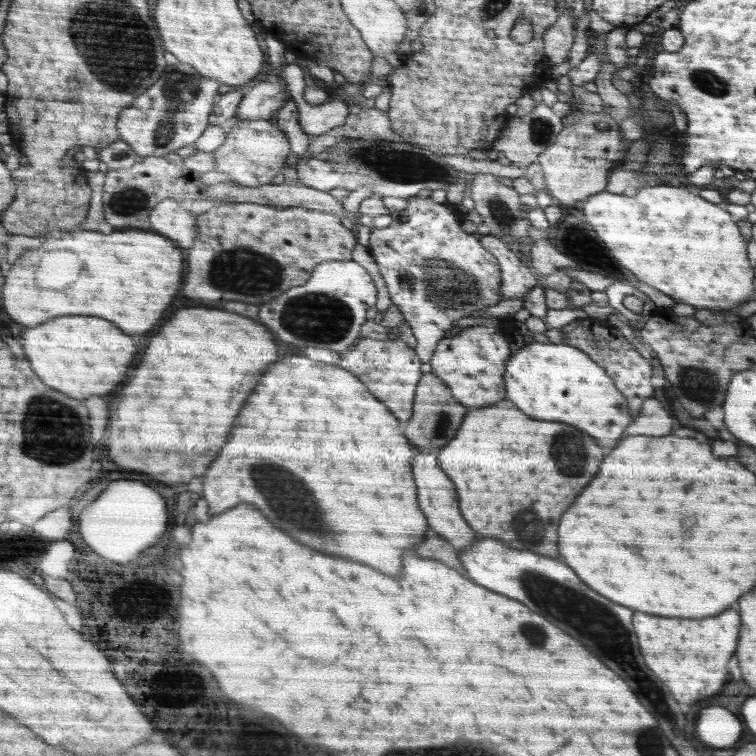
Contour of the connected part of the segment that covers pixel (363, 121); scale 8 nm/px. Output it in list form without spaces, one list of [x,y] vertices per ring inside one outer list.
[[[373,107],[362,109],[358,114],[348,113],[342,127],[332,128],[326,134],[315,138],[315,142],[312,142],[308,148],[308,154],[310,156],[318,155],[342,140],[356,139],[367,134],[388,141],[402,142],[404,140],[392,131],[392,124],[387,113]]]

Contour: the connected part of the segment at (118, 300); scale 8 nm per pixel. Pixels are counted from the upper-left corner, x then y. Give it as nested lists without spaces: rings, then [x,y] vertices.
[[[128,230],[128,232],[114,232],[114,234],[104,234],[104,232],[80,232],[73,234],[73,232],[62,232],[62,240],[52,240],[54,235],[49,236],[50,242],[46,242],[40,252],[38,250],[30,250],[24,258],[18,260],[18,264],[14,266],[12,274],[8,276],[6,282],[6,290],[4,290],[4,300],[6,300],[6,310],[10,312],[10,316],[26,326],[40,326],[44,322],[50,322],[58,316],[68,316],[68,314],[86,314],[86,316],[102,316],[108,318],[112,322],[116,322],[118,326],[122,326],[122,330],[126,330],[128,334],[144,334],[150,332],[154,328],[160,326],[168,306],[174,302],[174,296],[178,294],[180,286],[182,286],[182,276],[184,276],[184,254],[180,252],[180,248],[176,248],[168,238],[160,236],[160,234],[152,234],[152,232],[142,232],[142,230]]]

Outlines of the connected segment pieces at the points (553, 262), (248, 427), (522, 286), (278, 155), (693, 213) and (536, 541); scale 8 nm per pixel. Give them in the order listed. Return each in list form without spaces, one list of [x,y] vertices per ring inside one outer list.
[[[534,241],[530,251],[530,265],[538,274],[548,276],[562,268],[580,268],[567,254],[558,251],[549,241]]]
[[[305,354],[304,356],[290,356],[290,358],[282,358],[282,362],[278,362],[278,366],[274,366],[274,370],[266,374],[266,378],[262,378],[262,386],[254,390],[254,398],[246,402],[246,410],[242,410],[242,418],[238,418],[238,426],[234,426],[234,438],[226,442],[226,450],[222,450],[222,458],[218,458],[218,462],[210,466],[210,474],[204,476],[204,498],[208,502],[210,516],[222,514],[242,502],[248,502],[248,504],[258,506],[258,510],[262,510],[262,514],[266,514],[266,518],[270,518],[274,526],[282,526],[282,530],[286,530],[290,538],[294,538],[296,542],[302,542],[304,546],[310,546],[312,550],[356,560],[356,562],[374,566],[376,570],[382,570],[384,574],[400,576],[402,554],[408,550],[414,550],[419,542],[425,540],[426,531],[429,529],[427,516],[423,510],[420,510],[418,498],[416,498],[416,484],[412,478],[414,456],[412,446],[400,434],[400,424],[396,417],[384,403],[368,392],[357,376],[338,365],[330,366],[330,364],[308,360]]]
[[[484,235],[482,246],[497,255],[497,262],[501,265],[501,295],[506,300],[522,299],[536,285],[537,277],[528,272],[528,268],[518,260],[512,250],[508,250],[501,239],[492,235]]]
[[[258,119],[256,121],[232,122],[226,126],[226,138],[215,152],[212,152],[216,161],[215,170],[231,176],[238,184],[246,187],[258,187],[270,183],[270,180],[280,172],[288,154],[290,142],[286,140],[284,132],[280,132],[269,121]]]
[[[649,185],[632,197],[602,191],[583,201],[582,212],[601,243],[612,250],[620,266],[634,272],[638,280],[671,296],[676,303],[707,308],[712,312],[736,312],[742,302],[754,298],[755,272],[748,262],[746,241],[738,230],[740,227],[730,218],[730,212],[688,192],[682,185]]]
[[[506,400],[498,402],[498,406],[488,406],[486,410],[470,410],[462,434],[458,434],[446,450],[440,450],[438,462],[442,462],[442,470],[454,478],[454,486],[458,486],[458,494],[462,494],[462,514],[466,514],[466,522],[474,526],[472,529],[477,534],[493,536],[516,550],[534,551],[558,560],[556,530],[560,516],[576,500],[578,492],[582,492],[596,476],[604,456],[604,448],[594,444],[594,438],[580,428],[562,422],[532,420]]]

